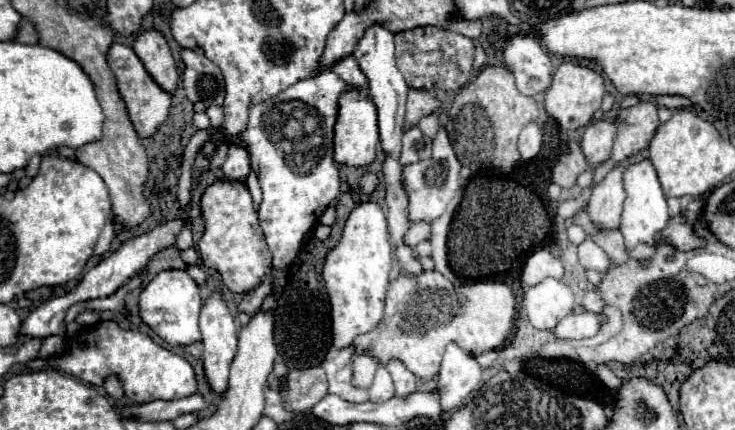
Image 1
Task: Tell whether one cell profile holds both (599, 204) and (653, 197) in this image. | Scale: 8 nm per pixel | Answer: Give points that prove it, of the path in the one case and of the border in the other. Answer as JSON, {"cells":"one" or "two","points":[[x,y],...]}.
{"cells":"two","points":[[619,229],[625,201],[624,171],[632,163],[637,163],[647,158]]}

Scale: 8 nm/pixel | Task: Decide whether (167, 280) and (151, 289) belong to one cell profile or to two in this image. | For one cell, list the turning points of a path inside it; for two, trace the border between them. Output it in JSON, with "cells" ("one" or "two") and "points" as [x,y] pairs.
{"cells":"one","points":[[159,284]]}

